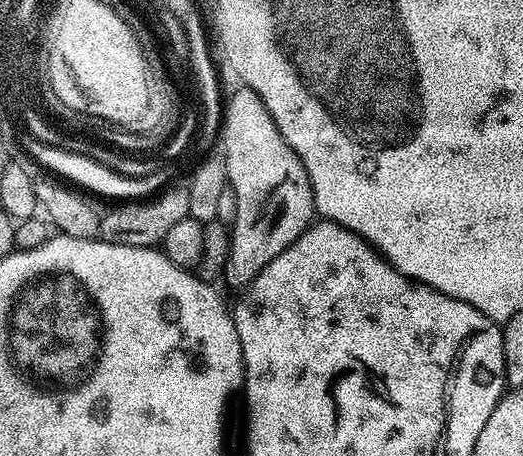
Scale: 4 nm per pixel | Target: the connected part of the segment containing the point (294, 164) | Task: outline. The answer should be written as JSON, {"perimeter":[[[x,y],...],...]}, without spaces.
{"perimeter":[[[241,85],[238,88],[230,99],[228,96],[227,106],[223,111],[223,126],[219,131],[219,138],[225,142],[225,155],[223,154],[225,178],[235,193],[237,206],[235,221],[231,224],[229,260],[225,266],[223,279],[233,287],[245,289],[272,259],[279,257],[279,253],[289,248],[311,226],[315,219],[315,208],[307,169],[303,169],[299,157],[279,133],[267,105],[263,105],[261,98],[250,87]]]}

